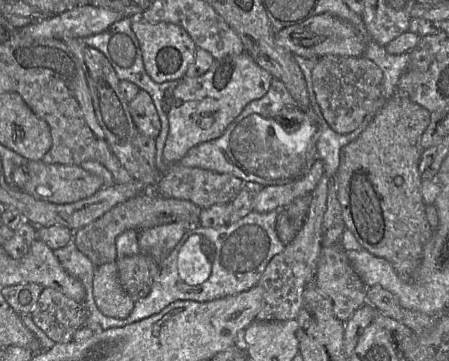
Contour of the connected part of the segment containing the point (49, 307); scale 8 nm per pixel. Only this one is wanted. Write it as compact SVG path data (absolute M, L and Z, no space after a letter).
M45 287L30 313L34 323L55 343L67 343L82 327L87 312L81 303L62 292Z

